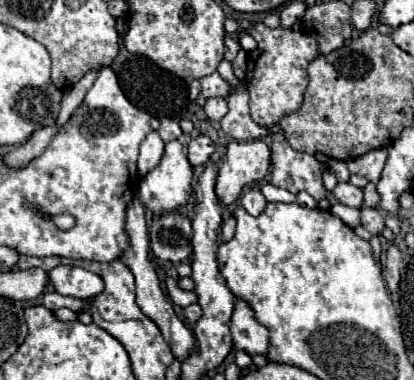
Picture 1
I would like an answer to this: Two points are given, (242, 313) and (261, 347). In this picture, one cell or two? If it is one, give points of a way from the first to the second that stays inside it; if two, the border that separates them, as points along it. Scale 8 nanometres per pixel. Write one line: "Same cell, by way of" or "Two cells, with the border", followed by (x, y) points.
Same cell, by way of (252, 330)

